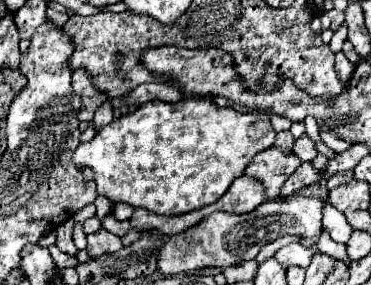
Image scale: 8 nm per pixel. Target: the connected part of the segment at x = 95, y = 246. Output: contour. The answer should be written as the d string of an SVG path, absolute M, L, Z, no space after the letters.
M100 228L98 232L94 234L88 234L88 246L86 246L86 252L96 258L96 256L102 256L102 254L114 254L116 250L122 248L122 240L120 236L114 236L110 234L108 230Z

